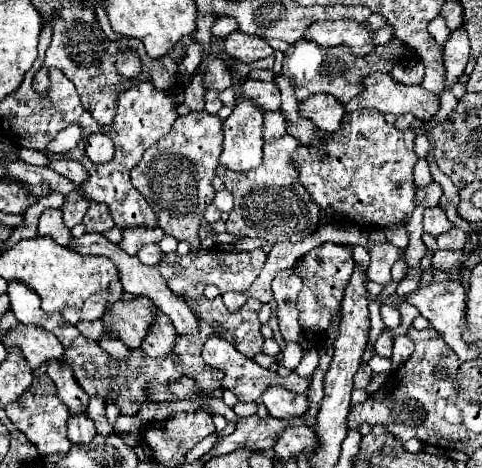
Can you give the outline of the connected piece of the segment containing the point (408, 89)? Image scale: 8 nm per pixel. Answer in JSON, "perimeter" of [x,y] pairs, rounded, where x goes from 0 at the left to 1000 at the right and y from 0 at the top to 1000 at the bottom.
{"perimeter":[[[774,156],[753,173],[753,199],[745,199],[737,212],[728,212],[728,220],[716,224],[720,237],[737,237],[737,233],[782,233],[786,241],[815,241],[815,246],[832,246],[832,241],[849,241],[869,259],[894,259],[907,237],[911,237],[911,203],[894,199],[886,190],[878,190],[873,182],[832,182],[820,177],[807,156]]]}

